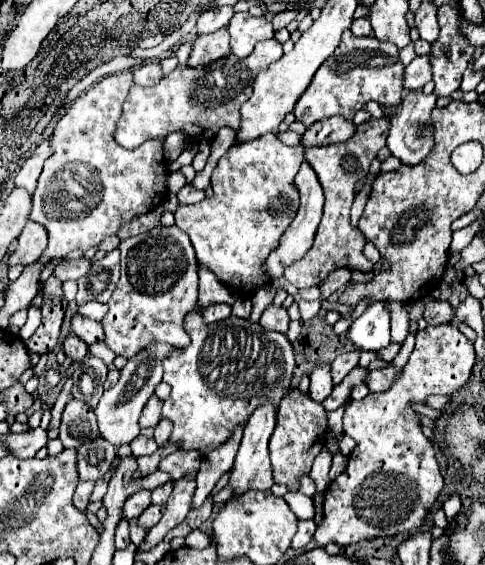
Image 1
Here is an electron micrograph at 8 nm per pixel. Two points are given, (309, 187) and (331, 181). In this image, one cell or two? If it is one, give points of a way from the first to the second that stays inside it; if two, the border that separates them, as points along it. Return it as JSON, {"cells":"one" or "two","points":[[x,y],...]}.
{"cells":"two","points":[[313,242],[316,236],[316,229],[318,229],[323,215],[324,192],[316,172],[308,162],[305,162]]}

